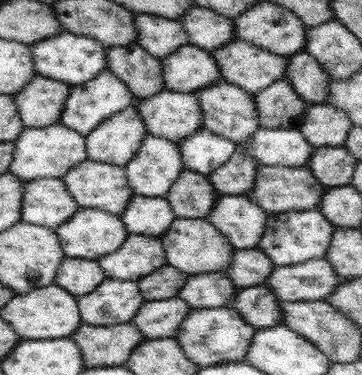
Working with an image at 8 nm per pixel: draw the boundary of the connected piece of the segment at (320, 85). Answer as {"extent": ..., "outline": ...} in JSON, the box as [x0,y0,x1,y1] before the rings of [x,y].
{"extent":[283,50,334,103],"outline":[[[305,50],[287,57],[286,76],[283,80],[294,85],[296,94],[306,103],[326,103],[329,87],[334,79],[328,74],[311,54]]]}

